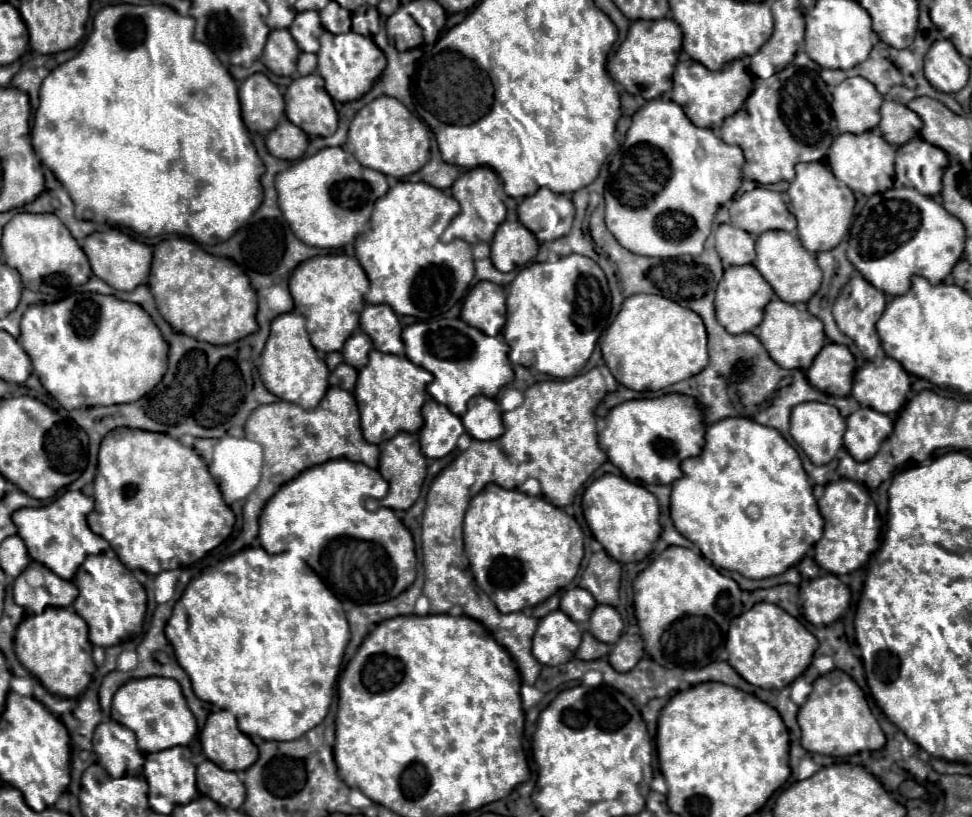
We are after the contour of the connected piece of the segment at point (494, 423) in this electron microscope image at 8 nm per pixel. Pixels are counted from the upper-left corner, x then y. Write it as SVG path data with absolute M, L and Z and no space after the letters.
M477 395L467 403L467 413L461 415L461 421L473 439L489 441L503 435L501 415L503 411L495 399Z

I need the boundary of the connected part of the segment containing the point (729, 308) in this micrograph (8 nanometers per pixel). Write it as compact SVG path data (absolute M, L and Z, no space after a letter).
M753 265L729 267L717 285L717 295L715 295L717 321L733 335L749 333L761 323L763 309L771 301L771 297L773 297L771 285L767 285L767 281L763 281L761 273Z

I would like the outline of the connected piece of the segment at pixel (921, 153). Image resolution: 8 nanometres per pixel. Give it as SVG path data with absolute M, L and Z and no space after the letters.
M915 137L897 149L895 173L905 187L917 189L923 195L937 195L941 191L941 177L947 167L947 153L935 145L927 145Z

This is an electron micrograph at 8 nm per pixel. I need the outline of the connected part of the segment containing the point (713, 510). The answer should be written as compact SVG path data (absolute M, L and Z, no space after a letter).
M727 417L705 429L705 445L697 457L681 463L683 477L673 481L671 519L675 529L693 541L701 555L717 569L737 571L747 579L765 579L785 573L823 535L823 517L813 497L813 485L797 451L783 435L749 417Z

